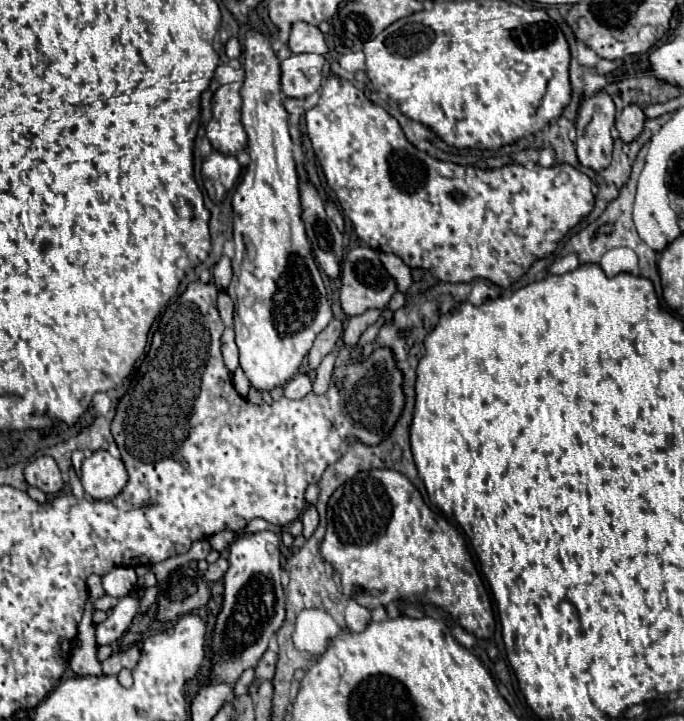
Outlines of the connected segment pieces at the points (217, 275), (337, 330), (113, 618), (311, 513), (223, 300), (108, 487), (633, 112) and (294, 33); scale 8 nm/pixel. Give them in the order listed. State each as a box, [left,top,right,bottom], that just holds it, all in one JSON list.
[[213,256,231,290],[307,320,343,370],[95,594,139,646],[303,506,319,538],[217,292,233,328],[81,450,129,502],[615,104,645,140],[287,22,327,54]]

